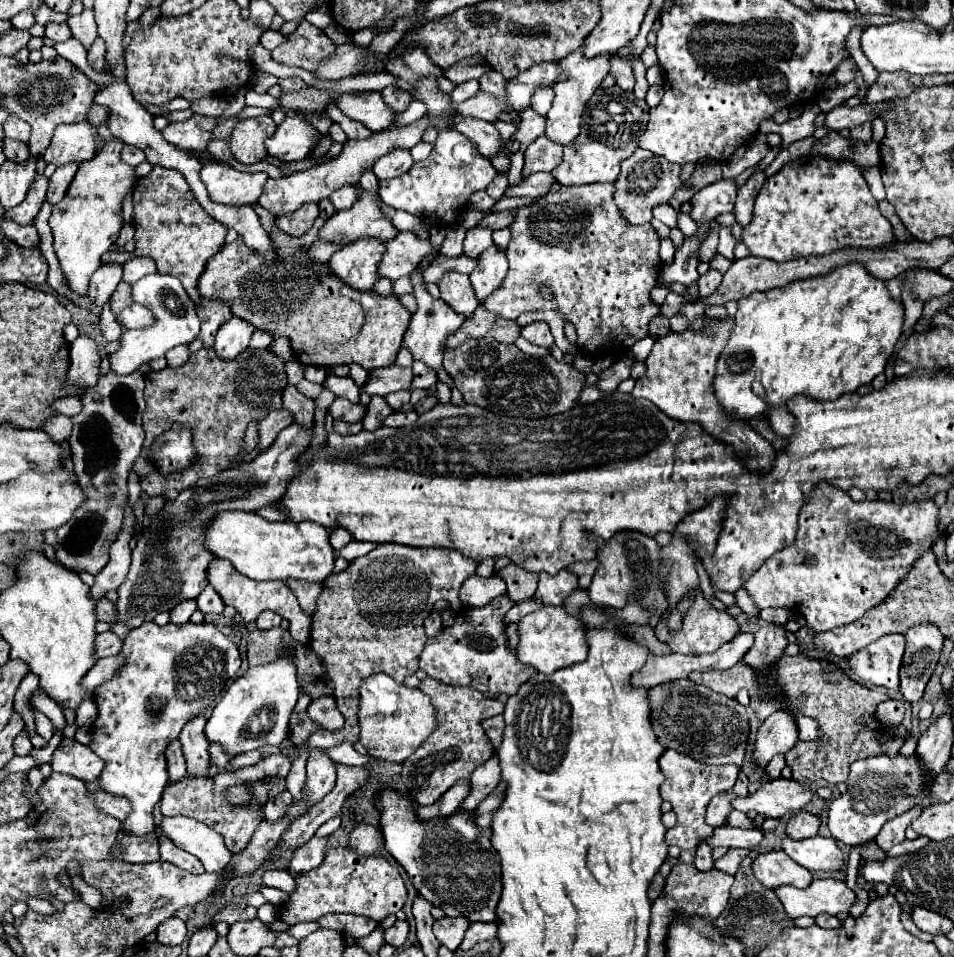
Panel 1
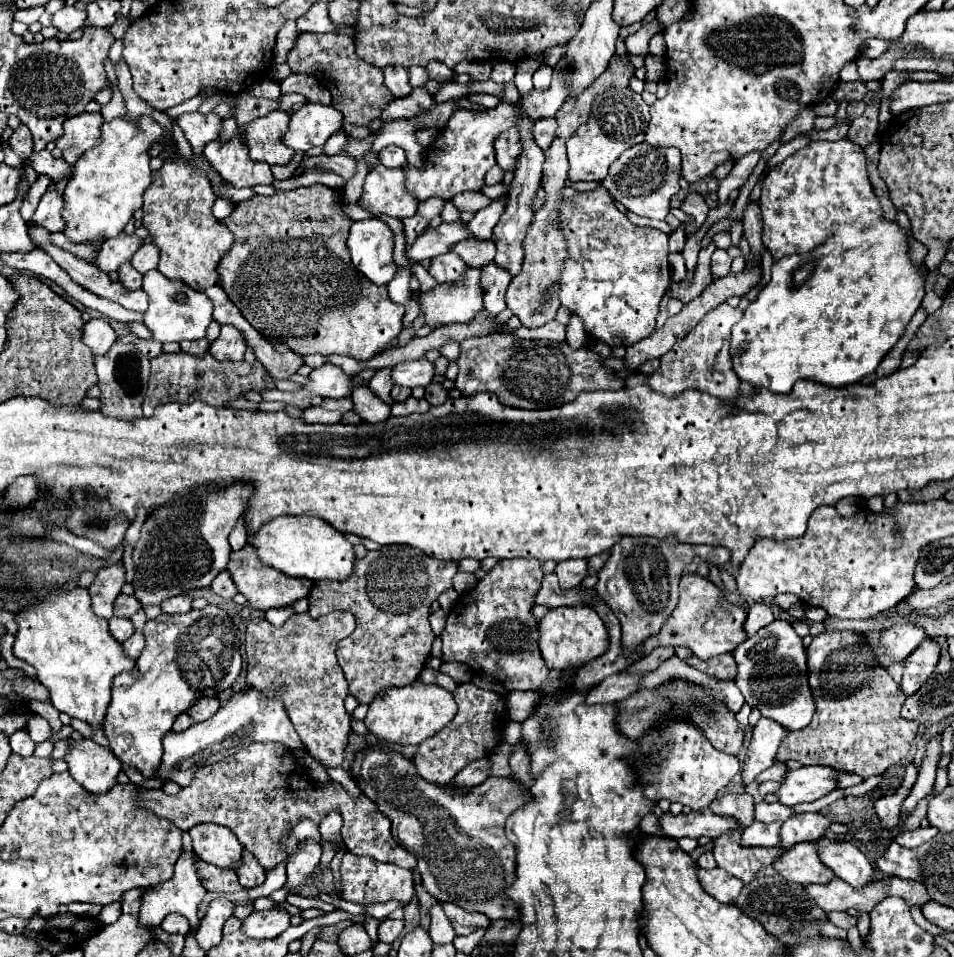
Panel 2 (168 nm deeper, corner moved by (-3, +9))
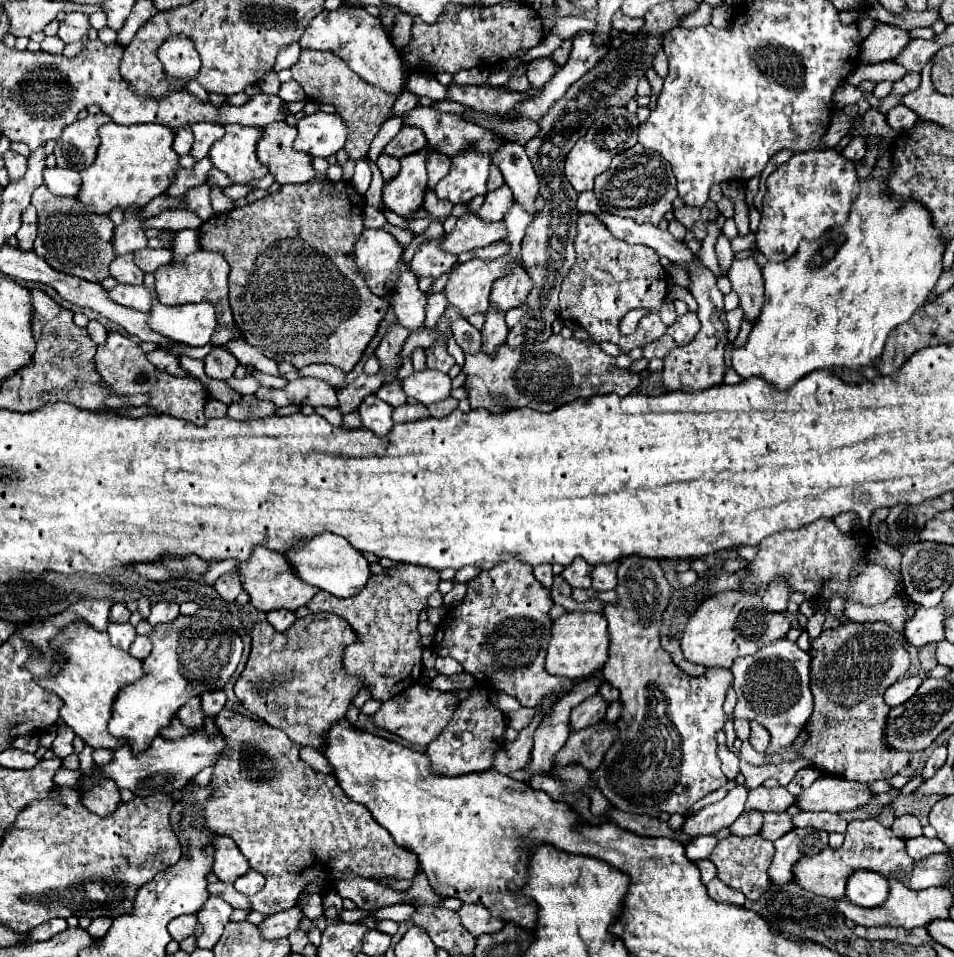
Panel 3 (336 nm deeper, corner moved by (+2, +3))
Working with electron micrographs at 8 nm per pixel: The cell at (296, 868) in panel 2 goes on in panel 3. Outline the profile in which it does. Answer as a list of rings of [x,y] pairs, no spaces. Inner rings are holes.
[[[315,894],[315,896],[301,896],[297,904],[305,912],[305,916],[311,918],[311,920],[317,920],[317,918],[323,916],[323,906],[321,906],[321,896],[319,894]]]

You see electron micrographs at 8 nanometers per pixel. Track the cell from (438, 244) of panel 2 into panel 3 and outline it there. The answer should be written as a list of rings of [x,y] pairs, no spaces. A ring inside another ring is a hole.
[[[465,214],[457,220],[457,226],[451,234],[443,234],[443,248],[459,256],[461,252],[483,248],[491,242],[503,240],[503,236],[505,236],[503,220],[487,224],[477,214]]]

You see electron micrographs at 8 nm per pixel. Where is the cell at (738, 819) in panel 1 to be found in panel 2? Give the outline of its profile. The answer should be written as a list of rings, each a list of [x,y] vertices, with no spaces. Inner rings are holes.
[[[758,802],[754,816],[756,816],[758,822],[762,820],[766,824],[770,824],[770,822],[784,822],[788,816],[792,816],[792,810],[788,806],[784,806],[784,804],[778,804],[778,802],[774,802],[774,804]]]

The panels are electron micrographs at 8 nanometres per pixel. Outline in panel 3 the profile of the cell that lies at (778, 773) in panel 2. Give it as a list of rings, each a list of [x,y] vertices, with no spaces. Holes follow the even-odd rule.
[[[759,786],[749,792],[745,812],[785,812],[789,806],[795,804],[795,796],[787,792],[787,788],[765,788]]]

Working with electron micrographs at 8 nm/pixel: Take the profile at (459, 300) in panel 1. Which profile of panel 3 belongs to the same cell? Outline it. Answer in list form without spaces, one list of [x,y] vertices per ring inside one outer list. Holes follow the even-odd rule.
[[[439,238],[433,240],[425,240],[419,244],[415,256],[413,256],[413,272],[423,278],[423,276],[431,276],[431,278],[439,278],[441,274],[449,272],[451,266],[457,262],[457,256],[451,256],[449,252],[443,252],[443,248],[439,248]]]

